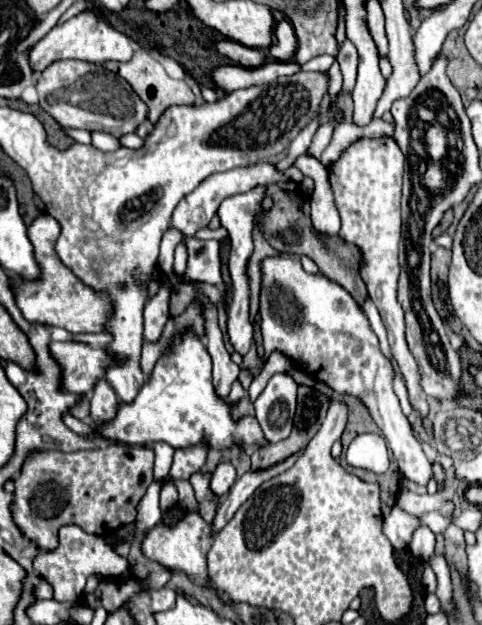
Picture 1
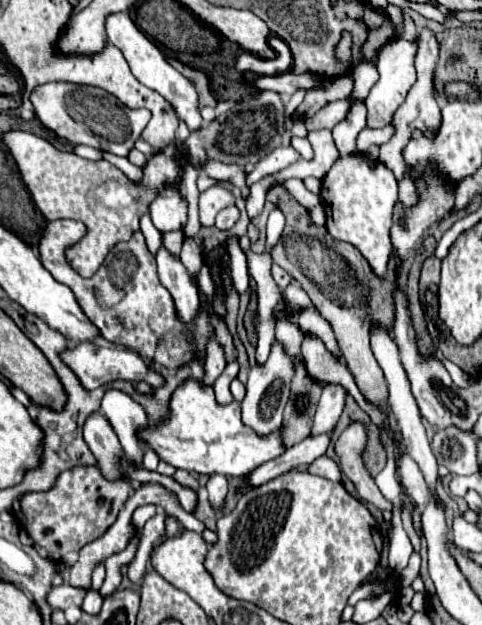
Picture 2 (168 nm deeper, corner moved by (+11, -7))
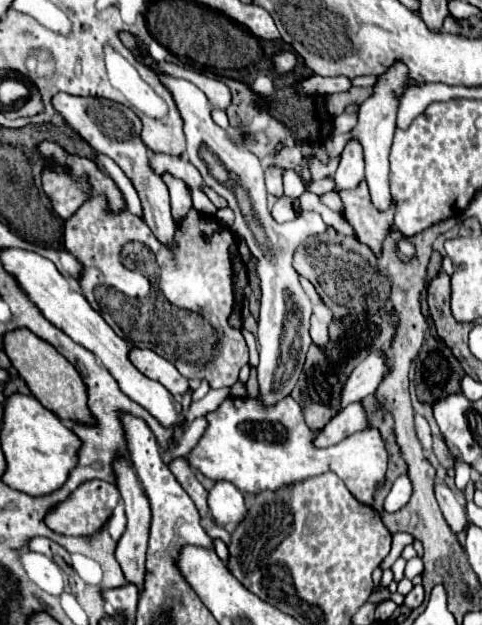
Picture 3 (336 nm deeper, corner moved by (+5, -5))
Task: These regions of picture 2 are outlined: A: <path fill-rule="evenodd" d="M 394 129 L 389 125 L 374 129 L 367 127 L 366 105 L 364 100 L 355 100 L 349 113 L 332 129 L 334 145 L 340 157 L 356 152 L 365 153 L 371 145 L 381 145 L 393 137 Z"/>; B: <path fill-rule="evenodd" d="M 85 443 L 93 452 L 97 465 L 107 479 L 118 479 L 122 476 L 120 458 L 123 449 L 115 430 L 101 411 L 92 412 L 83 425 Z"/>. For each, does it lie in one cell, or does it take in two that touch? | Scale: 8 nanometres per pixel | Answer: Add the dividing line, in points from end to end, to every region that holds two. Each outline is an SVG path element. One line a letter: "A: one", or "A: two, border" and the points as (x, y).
A: two, border (366, 127), (355, 139), (357, 151)
B: one

